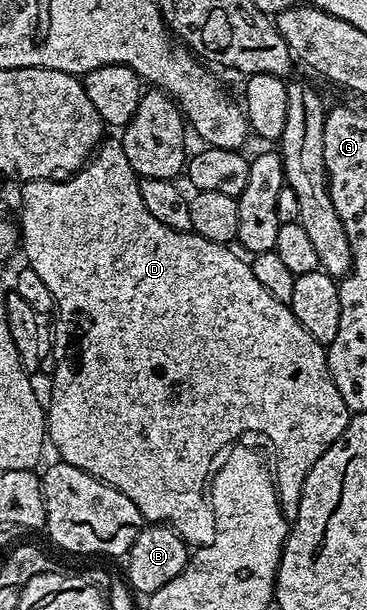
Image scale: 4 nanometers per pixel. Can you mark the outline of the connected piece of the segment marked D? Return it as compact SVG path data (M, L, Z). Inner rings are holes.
M105 140L99 146L98 152L85 164L84 168L65 176L63 179L49 179L46 181L25 181L20 193L20 205L24 210L21 211L20 217L18 213L18 237L22 242L22 253L28 256L26 261L27 268L38 271L42 283L46 283L46 287L50 287L50 295L54 302L55 312L60 312L60 330L57 331L56 337L60 340L60 358L56 361L56 370L52 373L52 390L49 391L48 397L46 393L46 433L50 438L50 445L57 449L59 460L70 463L74 467L78 467L82 471L86 471L90 475L97 477L99 481L106 482L110 487L114 487L118 491L122 491L122 495L126 495L126 499L130 499L134 503L134 507L138 507L138 511L143 515L145 522L163 523L176 530L185 543L192 547L201 545L209 545L214 543L214 535L216 534L216 524L214 523L214 511L210 504L209 498L206 496L206 490L210 485L210 474L213 472L214 464L212 460L216 457L219 449L227 450L233 443L239 439L243 433L265 433L272 440L272 445L276 448L276 469L274 465L274 480L278 486L280 495L280 508L284 510L285 517L295 519L298 515L298 507L302 499L302 491L304 490L304 480L309 471L314 467L314 463L318 463L320 456L342 435L342 431L347 427L350 420L350 410L346 402L342 399L342 395L338 391L338 387L334 383L334 379L328 370L328 355L325 346L315 341L306 331L306 327L302 327L302 323L298 323L298 319L292 314L291 308L281 298L274 296L270 291L266 291L266 287L262 287L262 283L258 281L254 275L251 264L247 260L243 261L238 254L232 250L227 244L212 242L208 238L204 238L202 234L193 231L181 231L172 229L166 223L162 223L158 219L154 219L154 215L150 215L150 211L146 211L146 203L142 203L142 195L140 194L140 178L136 176L135 171L130 167L130 159L126 159L124 148L121 147L119 140Z

